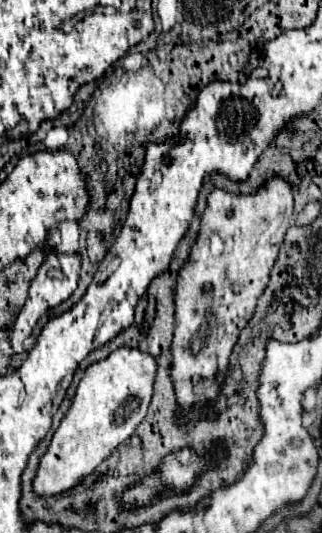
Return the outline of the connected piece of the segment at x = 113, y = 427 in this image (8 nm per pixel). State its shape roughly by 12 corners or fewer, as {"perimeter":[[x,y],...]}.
{"perimeter":[[153,357],[91,364],[39,462],[35,494],[75,488],[145,418]]}

